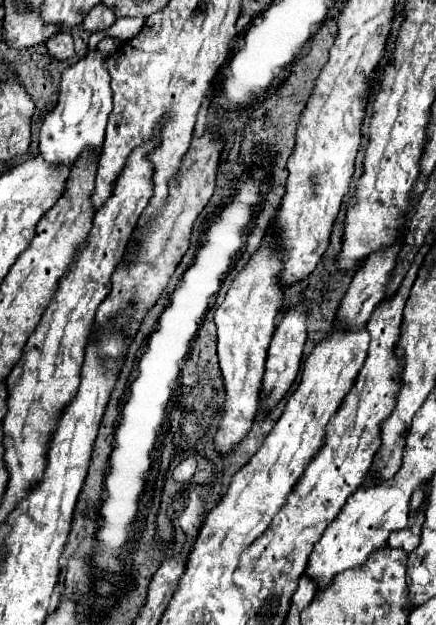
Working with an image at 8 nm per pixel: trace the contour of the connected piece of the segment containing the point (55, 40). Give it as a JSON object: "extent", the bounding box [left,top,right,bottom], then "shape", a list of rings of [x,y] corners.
{"extent":[45,31,73,61],"shape":[[[59,31],[45,43],[47,53],[57,61],[67,61],[73,55],[73,37],[69,31]]]}

